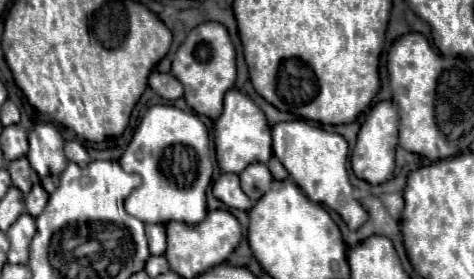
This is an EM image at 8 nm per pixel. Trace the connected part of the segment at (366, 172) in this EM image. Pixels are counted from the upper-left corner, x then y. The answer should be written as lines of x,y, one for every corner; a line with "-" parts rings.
380,101
366,115
364,125
360,127
356,147
350,157
352,171
358,179
368,181
370,185
386,183
394,173
394,151
398,145
398,109
392,101

